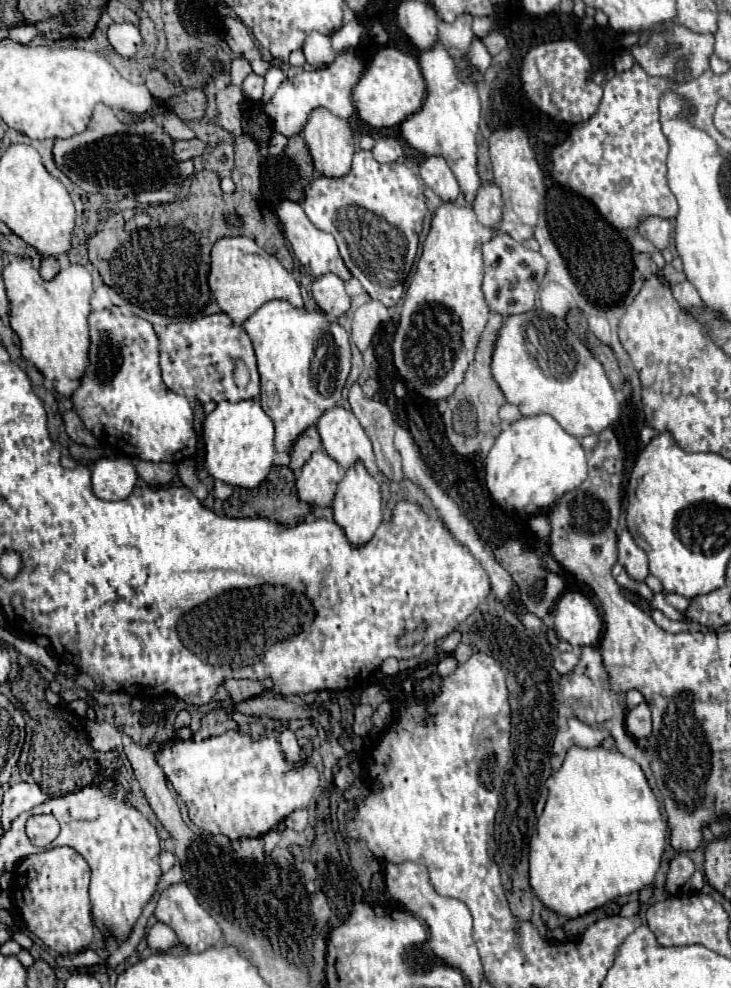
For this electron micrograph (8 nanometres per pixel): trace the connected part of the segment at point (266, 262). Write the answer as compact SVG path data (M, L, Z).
M223 237L213 245L209 287L219 307L239 325L243 325L261 305L273 299L283 299L293 307L303 307L301 291L293 275L273 255L247 237Z

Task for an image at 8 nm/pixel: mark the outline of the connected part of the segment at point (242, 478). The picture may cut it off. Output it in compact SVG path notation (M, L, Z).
M245 399L239 403L223 401L217 403L215 411L205 417L203 423L205 439L205 469L217 481L229 483L233 487L253 489L269 473L275 457L273 447L273 421L261 409L259 401Z

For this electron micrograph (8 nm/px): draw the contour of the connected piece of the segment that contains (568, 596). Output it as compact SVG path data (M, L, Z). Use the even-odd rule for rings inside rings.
M567 591L557 599L553 619L557 637L573 647L595 645L599 641L603 619L595 603L579 591Z

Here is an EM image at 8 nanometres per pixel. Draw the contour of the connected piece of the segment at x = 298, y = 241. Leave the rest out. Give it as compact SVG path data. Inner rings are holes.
M281 201L279 203L279 209L277 209L277 215L283 223L283 231L285 231L285 237L287 241L291 243L291 249L295 253L295 257L299 259L299 263L305 267L305 271L311 275L311 277L321 277L325 273L333 273L337 277L341 277L343 281L349 281L351 279L351 273L349 269L345 267L341 255L339 255L339 249L337 249L337 243L335 239L325 233L325 231L319 231L305 215L305 211L301 209L299 203L293 203L293 201Z

